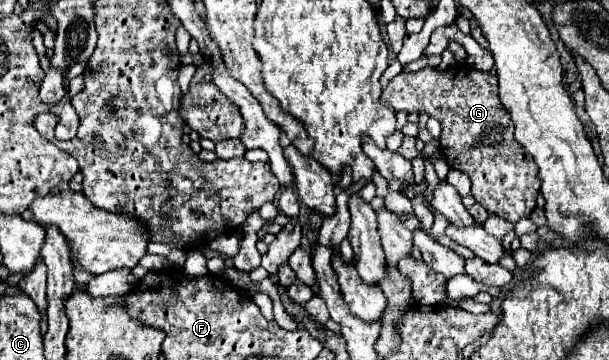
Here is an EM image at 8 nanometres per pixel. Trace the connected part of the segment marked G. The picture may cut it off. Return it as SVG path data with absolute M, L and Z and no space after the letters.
M456 65L446 71L432 67L402 71L382 91L380 101L394 111L424 111L442 123L440 151L450 169L470 177L472 195L486 211L510 223L530 217L540 195L538 169L514 139L514 123L498 99L496 75L478 71L472 65Z

